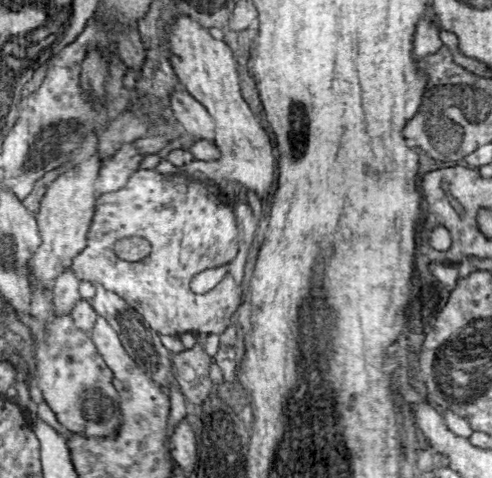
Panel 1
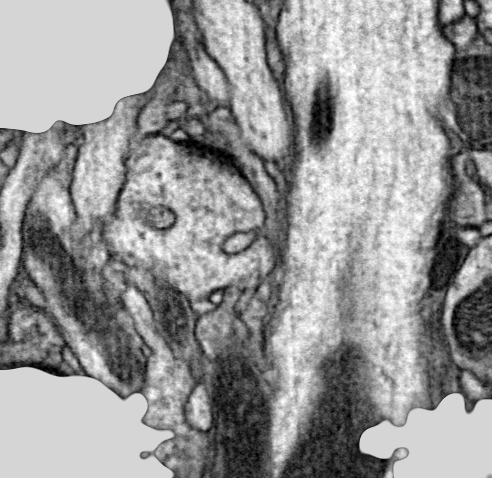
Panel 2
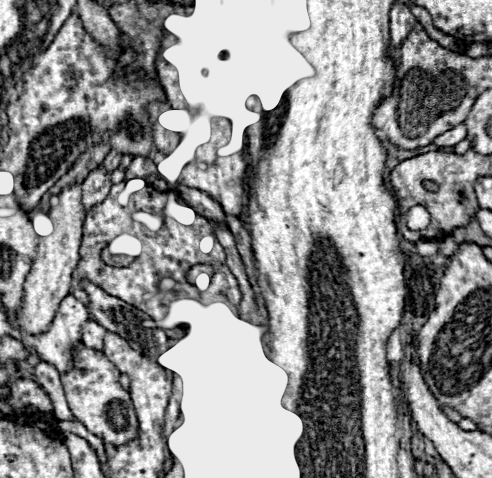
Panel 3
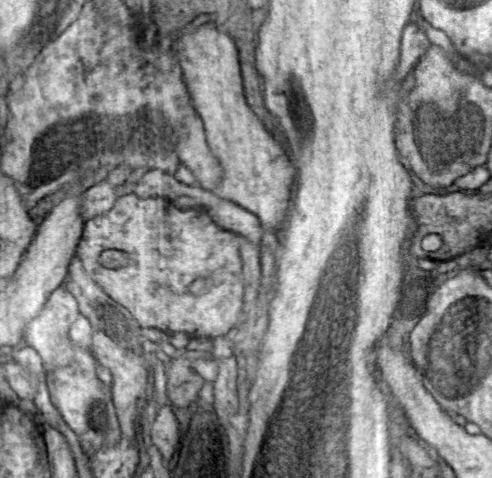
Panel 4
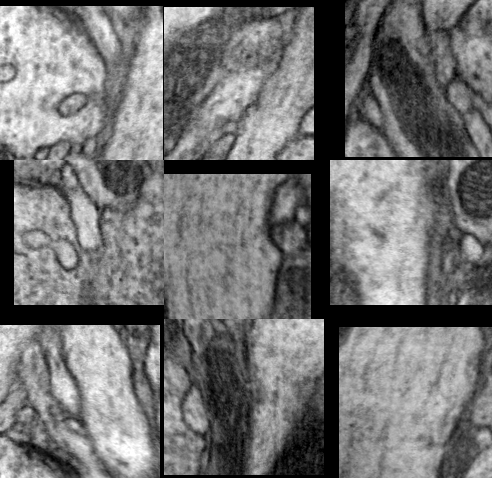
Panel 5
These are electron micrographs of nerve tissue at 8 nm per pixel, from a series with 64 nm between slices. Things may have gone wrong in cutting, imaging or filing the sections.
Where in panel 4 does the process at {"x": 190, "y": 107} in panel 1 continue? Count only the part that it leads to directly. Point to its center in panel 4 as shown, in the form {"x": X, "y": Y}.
{"x": 195, "y": 153}

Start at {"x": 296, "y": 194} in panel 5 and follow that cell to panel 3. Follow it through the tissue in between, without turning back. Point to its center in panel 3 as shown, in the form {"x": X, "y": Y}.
{"x": 402, "y": 21}

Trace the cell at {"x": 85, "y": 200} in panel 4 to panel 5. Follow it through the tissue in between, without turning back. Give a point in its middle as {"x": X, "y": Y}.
{"x": 2, "y": 418}

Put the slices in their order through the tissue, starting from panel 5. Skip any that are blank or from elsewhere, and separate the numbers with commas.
5, 2, 1, 3, 4

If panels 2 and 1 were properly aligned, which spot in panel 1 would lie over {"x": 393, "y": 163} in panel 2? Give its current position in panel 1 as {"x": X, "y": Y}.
{"x": 364, "y": 184}

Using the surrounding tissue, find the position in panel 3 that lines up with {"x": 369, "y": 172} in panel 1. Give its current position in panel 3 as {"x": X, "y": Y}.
{"x": 340, "y": 178}

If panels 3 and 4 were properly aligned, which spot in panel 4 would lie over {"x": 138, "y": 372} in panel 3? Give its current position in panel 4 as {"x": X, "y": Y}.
{"x": 121, "y": 372}

